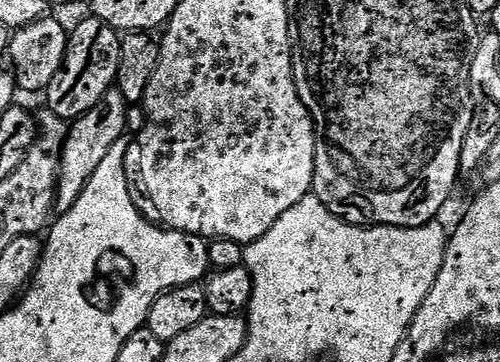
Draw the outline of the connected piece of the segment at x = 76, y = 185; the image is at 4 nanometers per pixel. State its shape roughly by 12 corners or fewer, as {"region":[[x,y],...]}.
{"region":[[111,90],[70,124],[54,199],[80,198],[96,166],[127,135],[128,105]]}

